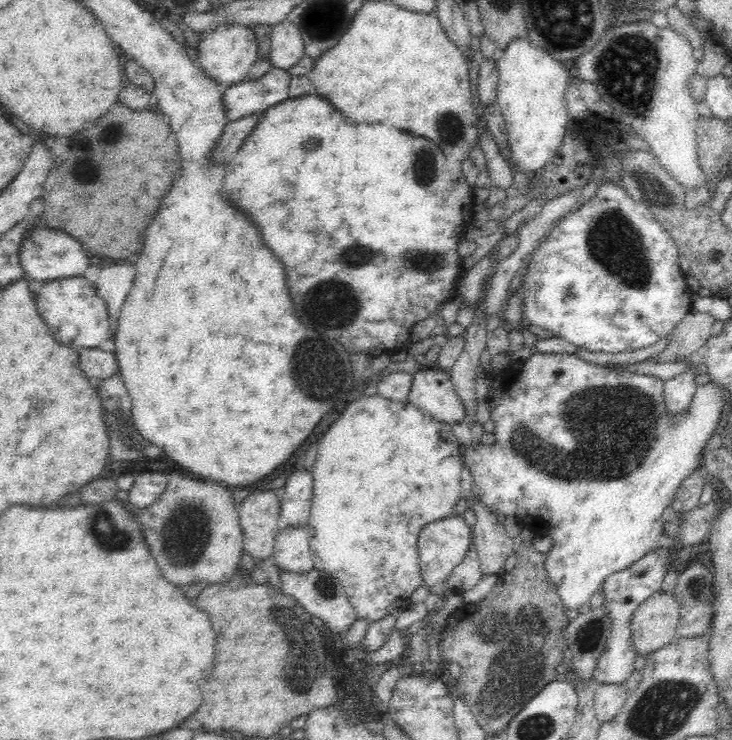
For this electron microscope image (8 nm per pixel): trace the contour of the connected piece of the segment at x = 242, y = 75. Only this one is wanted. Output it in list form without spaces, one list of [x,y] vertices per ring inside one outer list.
[[[226,22],[226,24],[220,24],[216,30],[200,35],[200,43],[198,45],[199,66],[218,84],[230,86],[243,81],[247,78],[250,68],[259,59],[258,43],[255,40],[252,29],[249,27]]]

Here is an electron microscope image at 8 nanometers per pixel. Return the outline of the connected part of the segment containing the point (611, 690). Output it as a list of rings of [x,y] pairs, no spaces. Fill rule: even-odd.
[[[624,684],[596,686],[594,706],[598,721],[602,724],[614,719],[624,706],[629,693]]]

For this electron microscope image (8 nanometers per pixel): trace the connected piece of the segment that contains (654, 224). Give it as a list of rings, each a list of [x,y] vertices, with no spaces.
[[[610,182],[604,183],[604,186],[598,188],[596,195],[584,202],[582,206],[568,212],[551,228],[544,242],[540,243],[533,252],[526,269],[523,272],[522,282],[516,290],[524,301],[525,324],[534,324],[540,328],[546,329],[551,336],[557,336],[575,344],[577,348],[588,350],[590,352],[626,352],[629,350],[644,348],[658,342],[677,325],[678,321],[689,312],[691,308],[691,298],[693,292],[686,284],[686,274],[678,266],[680,253],[662,225],[654,218],[649,208],[636,203],[635,200],[625,191],[623,187]]]

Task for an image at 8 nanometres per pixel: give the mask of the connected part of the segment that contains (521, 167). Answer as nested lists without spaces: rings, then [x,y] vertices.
[[[525,39],[509,42],[500,60],[496,62],[496,69],[498,69],[497,104],[505,119],[509,158],[520,173],[533,175],[551,162],[552,157],[558,154],[560,146],[564,143],[563,139],[566,138],[568,120],[570,120],[565,92],[575,75],[570,75],[567,65],[554,60],[547,51],[528,43]]]

